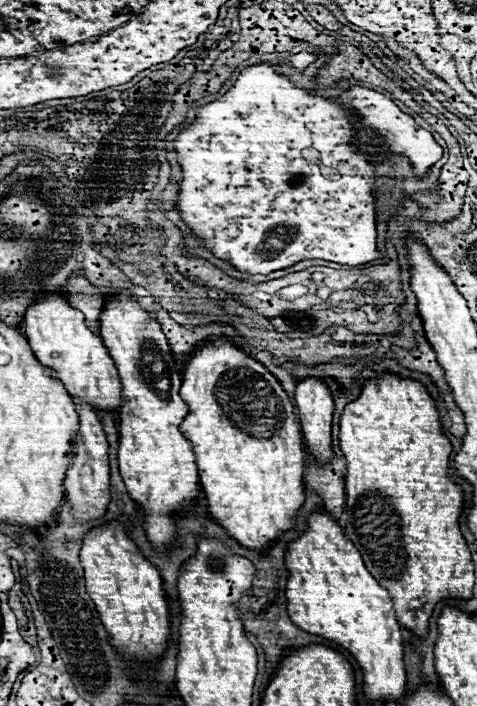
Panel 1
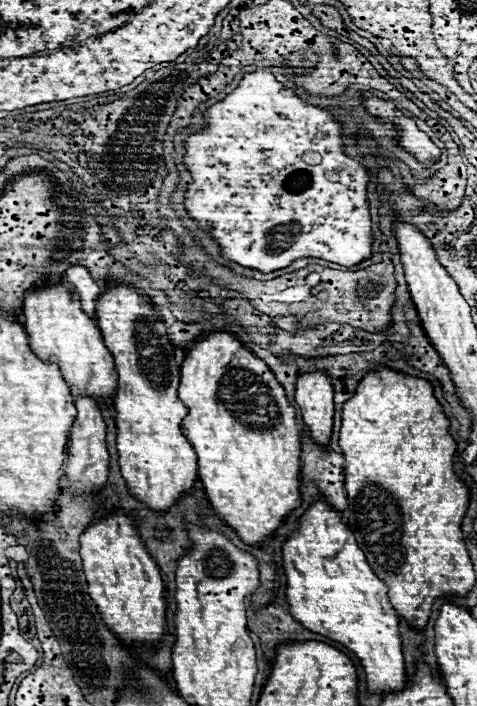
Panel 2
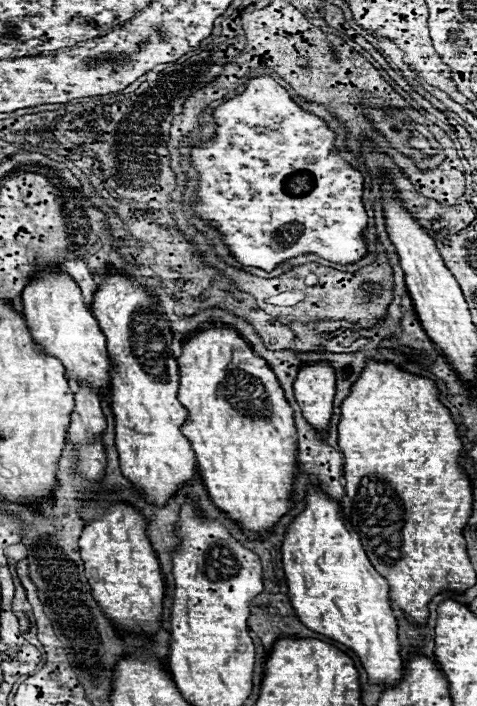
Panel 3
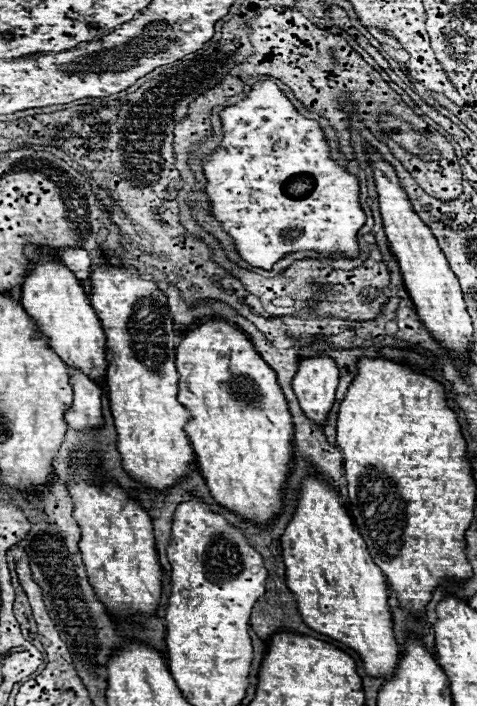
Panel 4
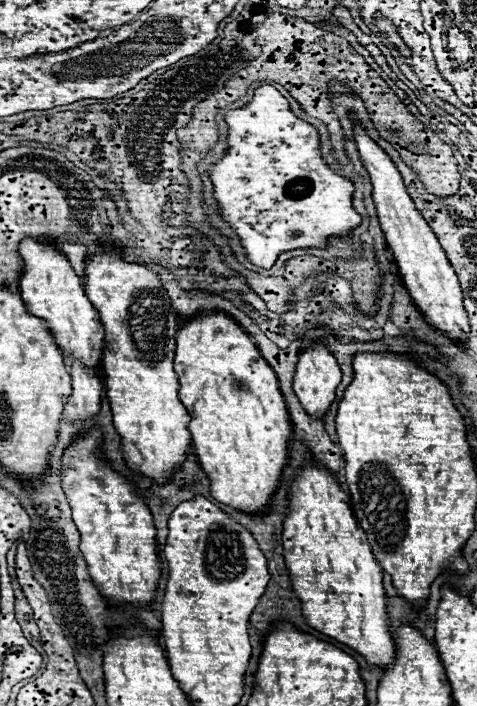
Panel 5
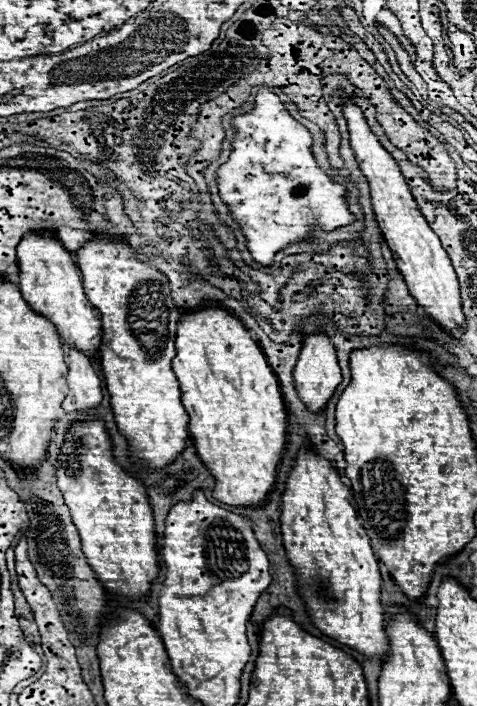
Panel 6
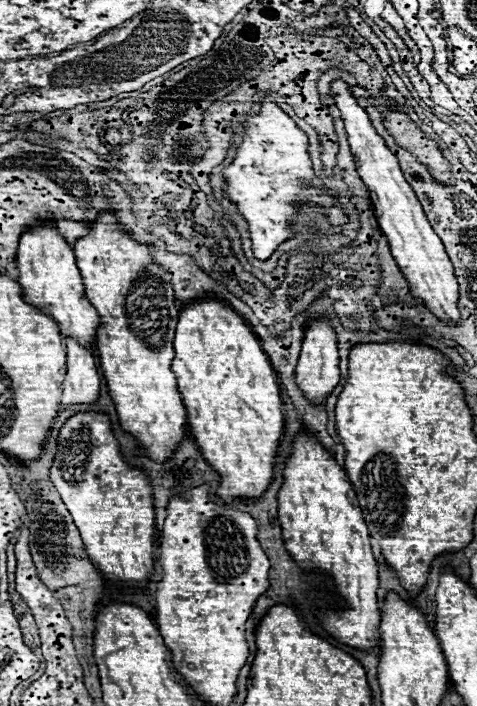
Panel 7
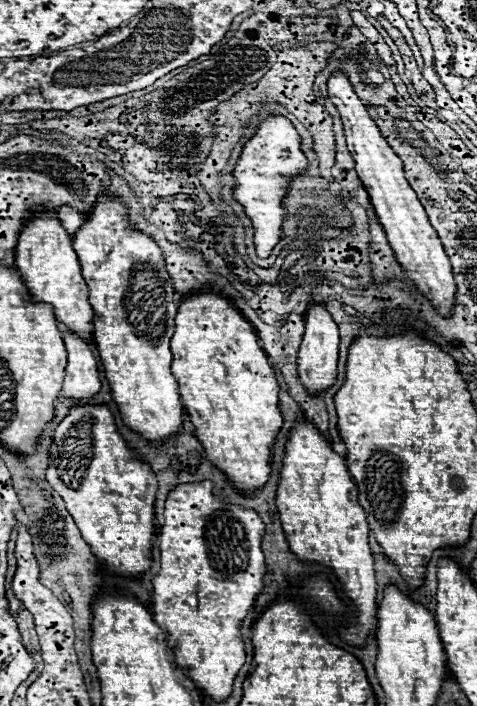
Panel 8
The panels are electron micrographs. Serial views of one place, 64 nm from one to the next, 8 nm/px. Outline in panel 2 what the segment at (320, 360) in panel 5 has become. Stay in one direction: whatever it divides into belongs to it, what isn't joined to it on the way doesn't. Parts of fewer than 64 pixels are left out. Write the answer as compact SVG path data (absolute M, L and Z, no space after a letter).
M306 372L296 380L296 402L316 444L328 446L334 416L334 390L326 372Z

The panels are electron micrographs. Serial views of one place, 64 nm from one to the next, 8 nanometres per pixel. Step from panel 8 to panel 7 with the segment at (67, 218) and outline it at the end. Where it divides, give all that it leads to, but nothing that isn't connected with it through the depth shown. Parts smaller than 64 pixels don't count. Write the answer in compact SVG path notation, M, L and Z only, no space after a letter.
M60 220L60 222L58 222L58 228L60 228L60 232L66 236L66 240L68 240L70 246L74 246L74 242L76 242L80 236L84 236L84 232L86 232L86 224L76 222L76 220Z

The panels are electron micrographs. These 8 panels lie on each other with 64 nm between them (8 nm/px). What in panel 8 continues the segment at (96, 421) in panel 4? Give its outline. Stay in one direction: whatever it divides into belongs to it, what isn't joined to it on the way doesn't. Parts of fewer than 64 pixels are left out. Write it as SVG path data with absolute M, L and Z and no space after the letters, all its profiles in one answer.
M70 330L64 332L64 344L68 350L68 368L62 394L66 398L92 398L102 384L90 344Z

